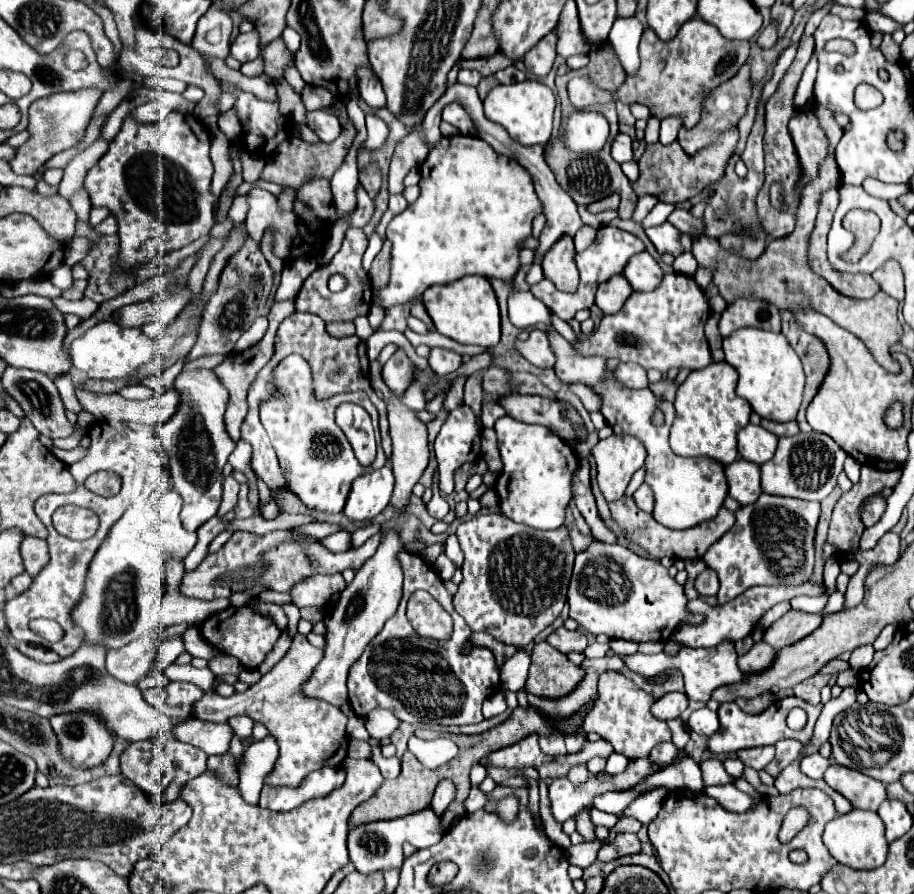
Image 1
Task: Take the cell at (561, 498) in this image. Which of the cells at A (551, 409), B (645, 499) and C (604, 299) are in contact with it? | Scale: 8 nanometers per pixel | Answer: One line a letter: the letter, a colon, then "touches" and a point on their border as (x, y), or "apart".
A: touches (543, 426)
B: apart
C: apart

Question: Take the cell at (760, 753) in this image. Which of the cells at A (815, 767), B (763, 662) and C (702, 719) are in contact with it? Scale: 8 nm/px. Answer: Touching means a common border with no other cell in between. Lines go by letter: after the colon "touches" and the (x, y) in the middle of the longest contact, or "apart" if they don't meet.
A: apart
B: apart
C: apart

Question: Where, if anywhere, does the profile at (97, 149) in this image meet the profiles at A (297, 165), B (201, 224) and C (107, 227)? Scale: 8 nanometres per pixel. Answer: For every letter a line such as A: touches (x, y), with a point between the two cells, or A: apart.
A: apart
B: touches (96, 161)
C: apart

